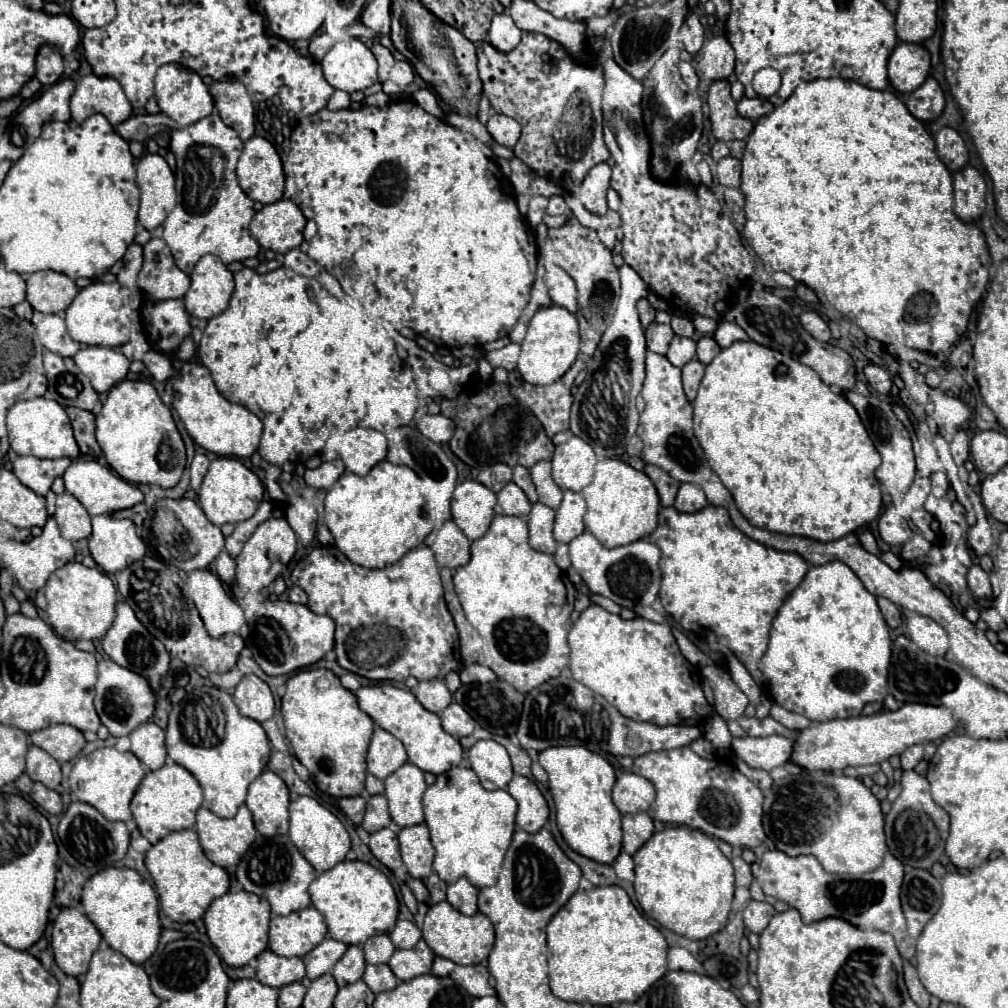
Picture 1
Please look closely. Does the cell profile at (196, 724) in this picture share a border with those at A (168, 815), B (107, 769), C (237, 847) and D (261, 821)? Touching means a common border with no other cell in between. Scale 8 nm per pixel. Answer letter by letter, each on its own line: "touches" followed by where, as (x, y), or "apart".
A: touches (193, 775)
B: apart
C: touches (220, 815)
D: touches (249, 786)

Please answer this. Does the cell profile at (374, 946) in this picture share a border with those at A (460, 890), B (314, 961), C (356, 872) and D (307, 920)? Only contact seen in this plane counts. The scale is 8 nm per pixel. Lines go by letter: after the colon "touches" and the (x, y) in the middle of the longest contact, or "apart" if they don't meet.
A: apart
B: apart
C: touches (374, 935)
D: apart

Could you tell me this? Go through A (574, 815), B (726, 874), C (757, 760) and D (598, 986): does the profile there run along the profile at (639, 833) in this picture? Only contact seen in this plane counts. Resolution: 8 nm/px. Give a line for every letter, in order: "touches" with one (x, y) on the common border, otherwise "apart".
A: touches (622, 832)
B: touches (644, 843)
C: apart
D: apart

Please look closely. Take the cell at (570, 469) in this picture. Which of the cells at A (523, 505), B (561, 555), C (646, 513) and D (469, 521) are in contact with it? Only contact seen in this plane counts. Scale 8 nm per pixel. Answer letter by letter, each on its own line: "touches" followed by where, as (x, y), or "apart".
A: apart
B: apart
C: touches (593, 477)
D: apart

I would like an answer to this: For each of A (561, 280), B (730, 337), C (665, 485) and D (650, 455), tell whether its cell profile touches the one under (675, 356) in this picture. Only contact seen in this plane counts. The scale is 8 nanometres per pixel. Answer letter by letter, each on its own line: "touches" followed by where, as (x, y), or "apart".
A: apart
B: apart
C: apart
D: touches (672, 363)

